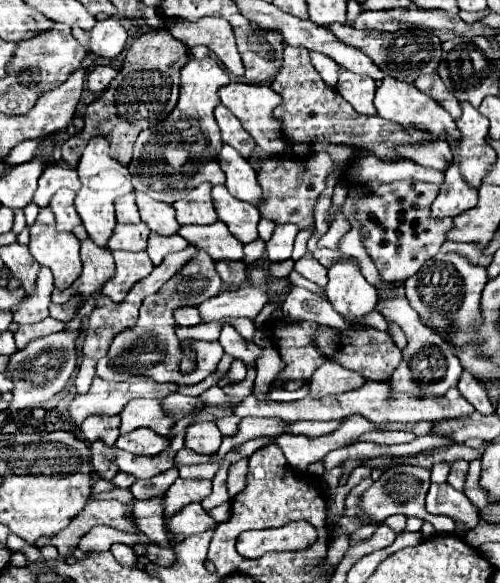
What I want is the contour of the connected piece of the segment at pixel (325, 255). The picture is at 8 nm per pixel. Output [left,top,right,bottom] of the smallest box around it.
[313,248,359,269]

